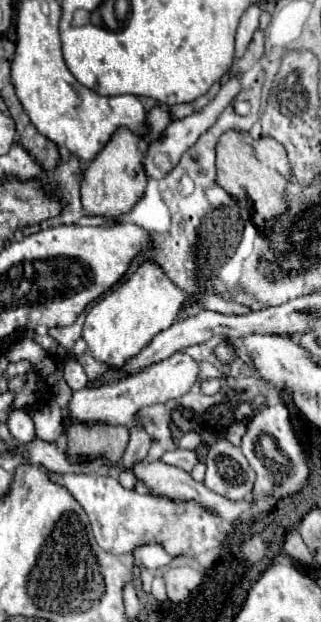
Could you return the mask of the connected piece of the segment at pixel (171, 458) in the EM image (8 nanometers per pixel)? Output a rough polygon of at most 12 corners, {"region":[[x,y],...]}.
{"region":[[174,449],[162,461],[190,471],[198,455],[188,449]]}

